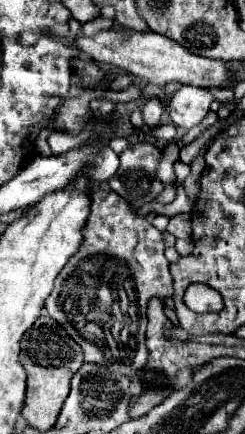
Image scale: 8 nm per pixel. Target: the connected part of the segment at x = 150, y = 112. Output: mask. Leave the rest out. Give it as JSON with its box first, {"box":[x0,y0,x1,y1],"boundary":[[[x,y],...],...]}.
{"box":[142,99,162,127],"boundary":[[[148,99],[148,103],[142,109],[142,119],[148,127],[156,127],[160,123],[160,115],[162,115],[162,105],[158,99]]]}

